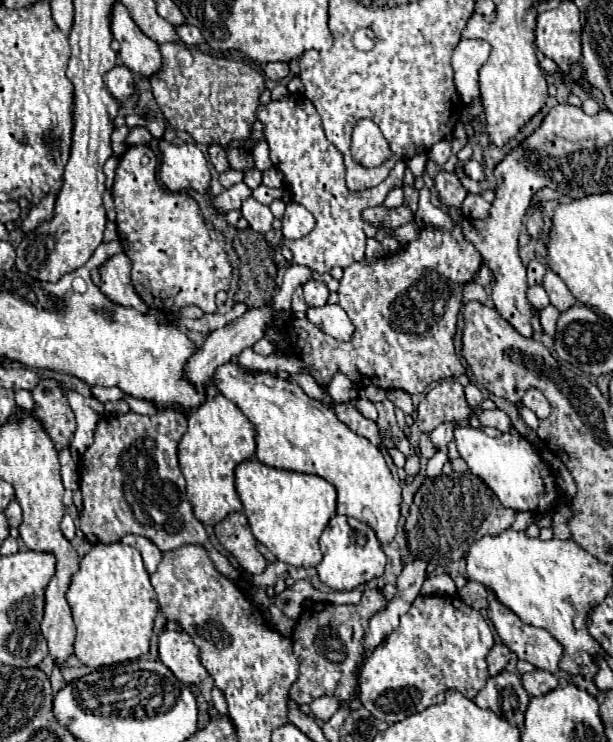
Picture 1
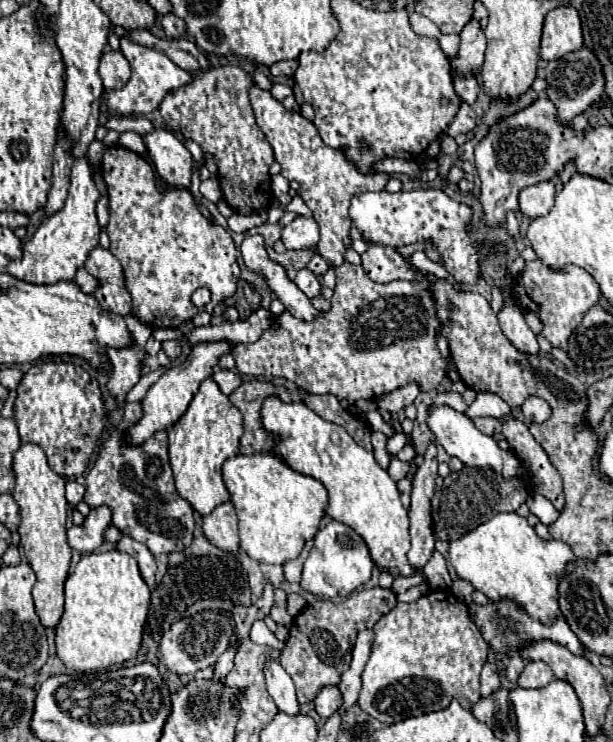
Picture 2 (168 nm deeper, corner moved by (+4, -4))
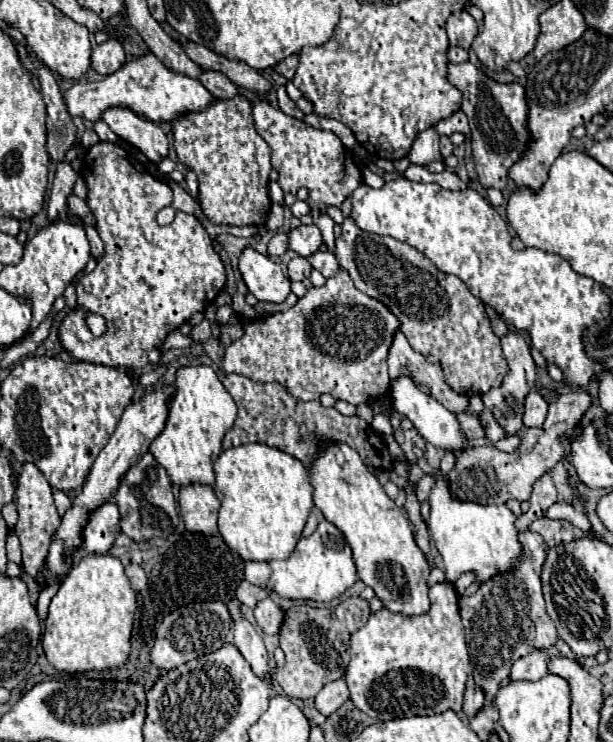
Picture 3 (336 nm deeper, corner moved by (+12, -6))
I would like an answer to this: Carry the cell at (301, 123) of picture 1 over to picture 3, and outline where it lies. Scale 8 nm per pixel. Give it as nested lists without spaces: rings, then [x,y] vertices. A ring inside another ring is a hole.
[[[260,95],[252,101],[252,117],[258,135],[272,149],[272,167],[278,171],[278,185],[282,189],[292,189],[292,185],[306,187],[306,203],[310,205],[312,217],[326,215],[328,207],[340,209],[346,197],[350,197],[352,191],[360,187],[360,183],[364,183],[354,155],[332,131],[312,129],[304,121],[284,115]]]

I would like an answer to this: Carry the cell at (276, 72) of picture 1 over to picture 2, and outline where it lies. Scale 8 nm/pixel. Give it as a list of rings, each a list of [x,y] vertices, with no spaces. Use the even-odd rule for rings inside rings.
[[[280,61],[280,63],[274,63],[270,67],[270,73],[272,75],[294,75],[298,69],[298,61]]]

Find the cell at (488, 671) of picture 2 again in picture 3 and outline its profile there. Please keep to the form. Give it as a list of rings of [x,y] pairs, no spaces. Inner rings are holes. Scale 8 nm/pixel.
[[[480,687],[466,689],[466,693],[464,693],[464,709],[462,711],[468,717],[472,717],[472,715],[476,715],[482,709],[484,701],[486,701],[486,697],[484,697],[484,691],[480,691]]]

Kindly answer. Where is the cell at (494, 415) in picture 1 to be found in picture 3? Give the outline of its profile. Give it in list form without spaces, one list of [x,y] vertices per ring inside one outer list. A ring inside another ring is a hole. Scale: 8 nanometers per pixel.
[[[460,413],[458,415],[458,421],[460,421],[460,427],[462,431],[466,433],[466,437],[472,441],[472,439],[478,439],[478,437],[484,437],[484,427],[480,423],[480,419],[476,415],[470,415],[470,413]]]

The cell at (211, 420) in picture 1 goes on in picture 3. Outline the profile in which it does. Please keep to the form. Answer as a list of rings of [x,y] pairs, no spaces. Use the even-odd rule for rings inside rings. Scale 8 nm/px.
[[[208,365],[180,367],[176,375],[176,393],[170,401],[164,431],[152,441],[150,453],[168,471],[170,481],[178,487],[188,483],[214,485],[212,465],[222,453],[222,439],[236,421],[236,405],[218,375]]]

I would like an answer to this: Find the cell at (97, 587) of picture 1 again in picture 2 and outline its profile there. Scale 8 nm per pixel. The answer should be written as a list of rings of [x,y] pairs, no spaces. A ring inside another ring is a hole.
[[[116,549],[82,555],[74,573],[66,579],[64,613],[56,625],[60,661],[72,671],[90,673],[134,659],[140,649],[148,607],[150,589],[140,577],[134,557]]]

